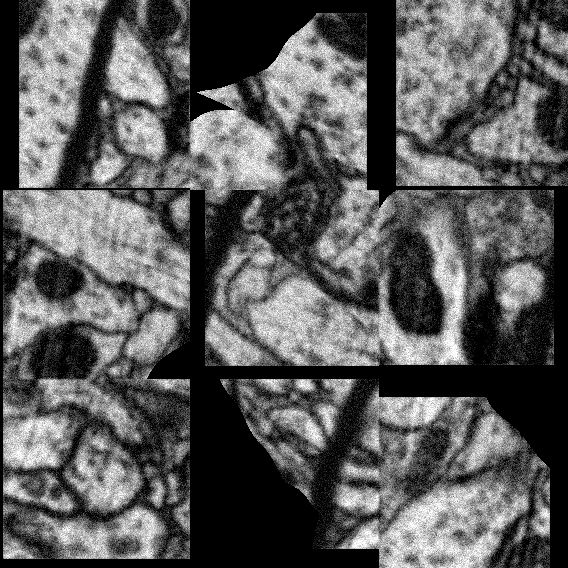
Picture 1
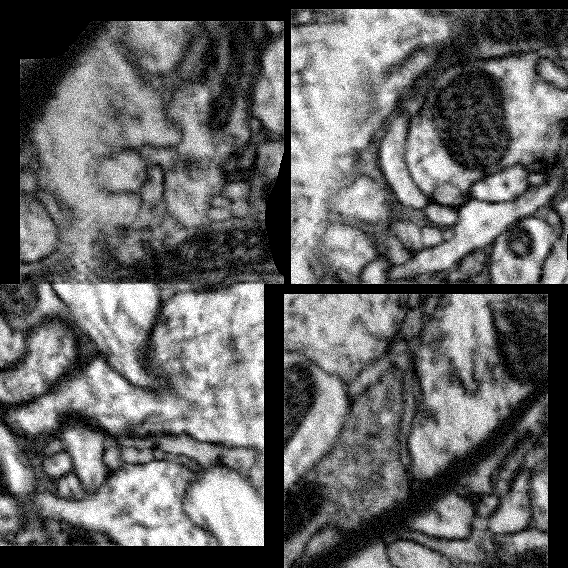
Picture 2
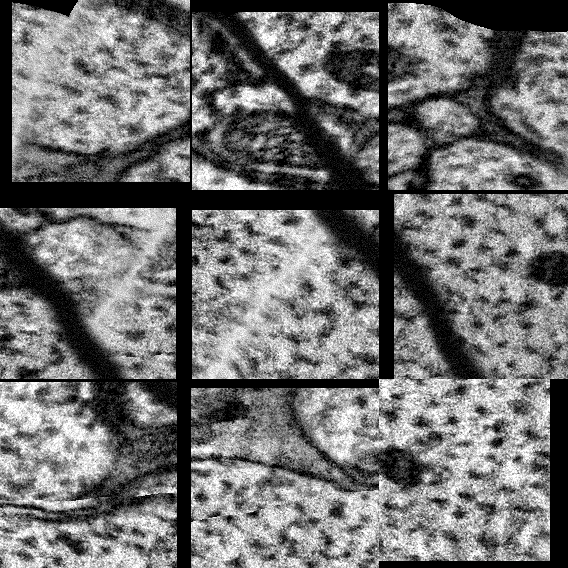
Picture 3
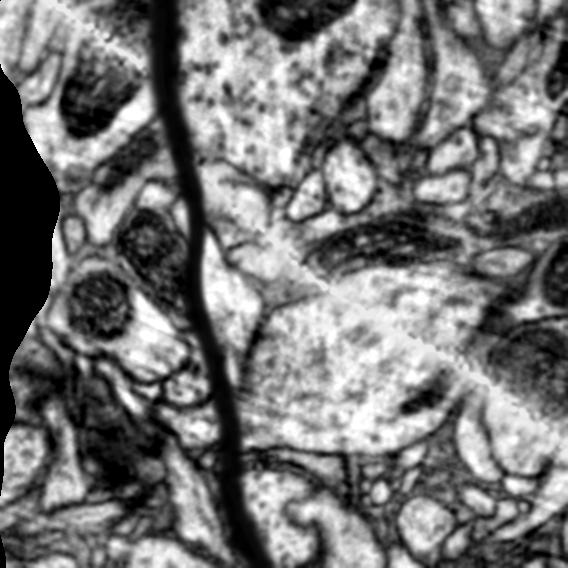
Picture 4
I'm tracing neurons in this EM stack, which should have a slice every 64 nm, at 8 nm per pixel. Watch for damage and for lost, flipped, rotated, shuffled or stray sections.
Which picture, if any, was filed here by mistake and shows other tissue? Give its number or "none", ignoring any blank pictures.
3

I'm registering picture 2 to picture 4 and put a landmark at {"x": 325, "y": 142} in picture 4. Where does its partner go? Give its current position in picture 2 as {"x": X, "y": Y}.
{"x": 527, "y": 457}

